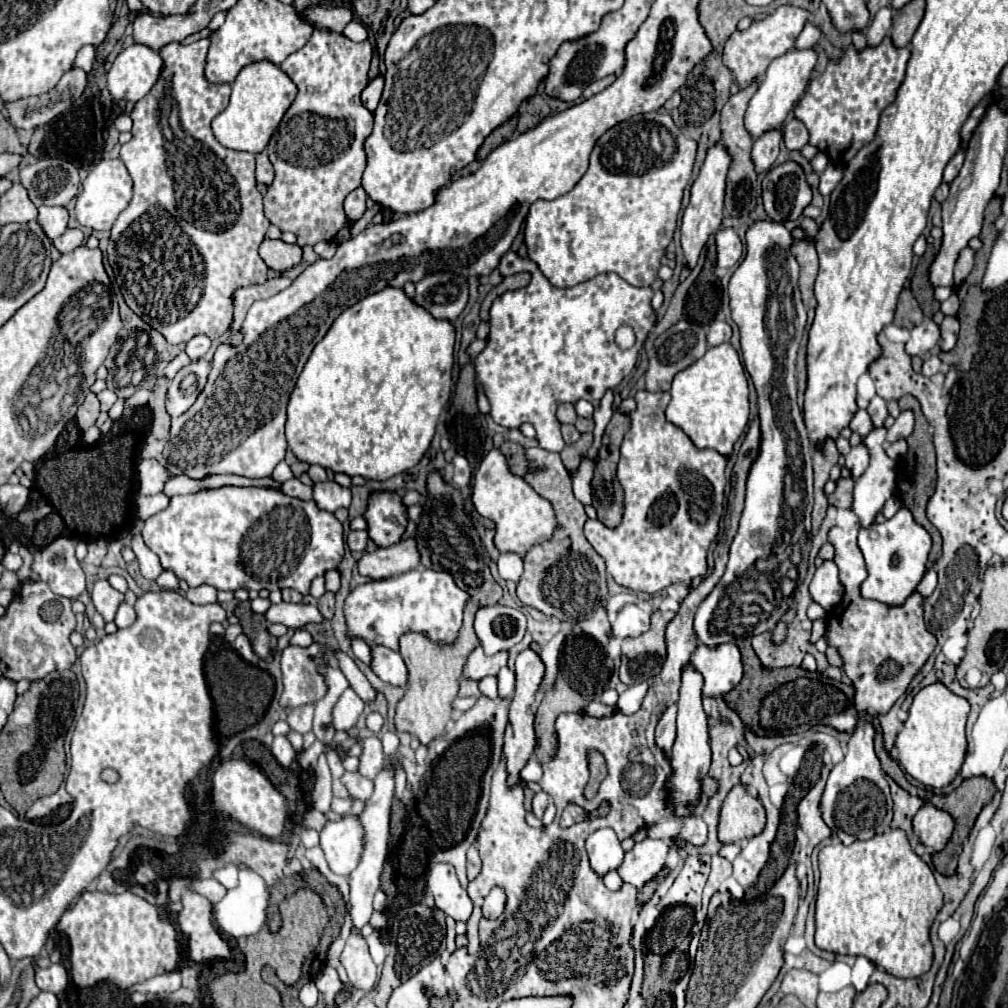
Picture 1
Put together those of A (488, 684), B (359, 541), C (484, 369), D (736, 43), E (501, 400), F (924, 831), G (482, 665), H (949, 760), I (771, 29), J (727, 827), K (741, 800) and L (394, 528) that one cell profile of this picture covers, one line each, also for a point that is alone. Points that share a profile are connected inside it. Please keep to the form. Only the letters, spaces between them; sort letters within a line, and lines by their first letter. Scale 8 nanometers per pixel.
A
B
C E
D I
F
G
H
J K
L

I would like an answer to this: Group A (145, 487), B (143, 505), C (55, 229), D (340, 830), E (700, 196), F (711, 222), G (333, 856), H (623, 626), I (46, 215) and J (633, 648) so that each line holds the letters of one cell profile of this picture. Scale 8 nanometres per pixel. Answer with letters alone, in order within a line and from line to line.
A
B
C I
D G
E F
H
J

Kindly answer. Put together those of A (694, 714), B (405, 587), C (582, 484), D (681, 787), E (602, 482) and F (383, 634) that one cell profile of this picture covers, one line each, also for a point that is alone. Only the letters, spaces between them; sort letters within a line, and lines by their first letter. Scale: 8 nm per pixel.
A D
B F
C
E

